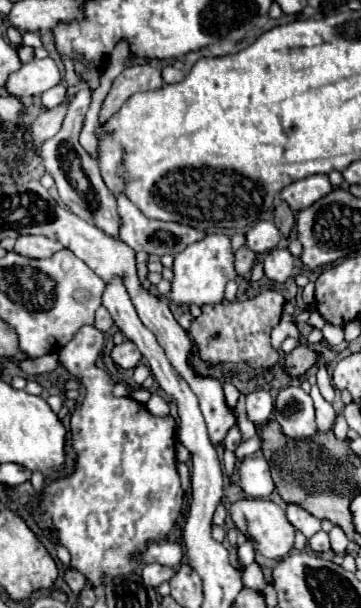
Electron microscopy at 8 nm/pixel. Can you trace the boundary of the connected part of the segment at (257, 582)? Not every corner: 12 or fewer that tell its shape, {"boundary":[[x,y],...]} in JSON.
{"boundary":[[258,562],[246,566],[242,582],[248,588],[264,590],[266,580]]}

